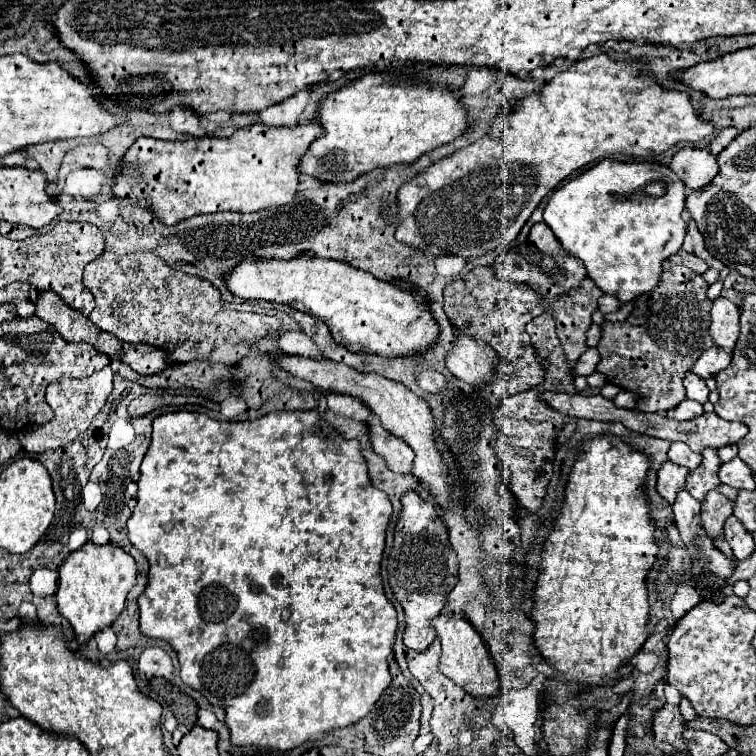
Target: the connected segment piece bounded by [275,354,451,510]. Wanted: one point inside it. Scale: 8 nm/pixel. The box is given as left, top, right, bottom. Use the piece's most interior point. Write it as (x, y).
(405, 415)

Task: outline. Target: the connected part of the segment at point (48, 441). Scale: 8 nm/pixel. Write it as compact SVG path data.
M105 366L103 370L91 374L89 378L77 378L77 380L57 380L49 384L47 390L47 404L53 408L55 416L51 422L41 426L33 426L29 432L21 432L19 440L21 446L27 452L45 452L49 448L59 448L65 446L67 442L75 440L81 432L85 432L95 418L95 414L103 408L107 396L113 390L113 370L111 366Z

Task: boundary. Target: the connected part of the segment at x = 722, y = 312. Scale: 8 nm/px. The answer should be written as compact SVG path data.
M727 298L715 300L711 308L709 330L711 330L713 342L723 350L731 352L739 338L739 308Z

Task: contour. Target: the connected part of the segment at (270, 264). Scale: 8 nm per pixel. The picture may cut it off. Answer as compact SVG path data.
M297 256L291 260L247 258L229 270L223 280L227 290L237 298L281 302L323 320L333 340L349 352L397 358L425 354L437 342L439 326L427 304L417 302L409 290L377 280L347 262L317 256Z

